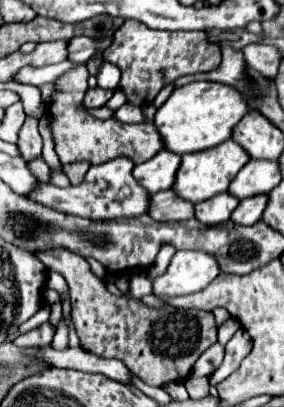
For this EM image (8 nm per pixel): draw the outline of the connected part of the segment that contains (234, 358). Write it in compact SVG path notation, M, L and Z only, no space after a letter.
M239 328L239 330L231 336L231 340L227 342L223 364L219 366L219 370L215 370L215 372L211 374L211 380L209 380L209 382L215 386L215 384L223 382L229 374L233 374L233 372L239 368L241 360L249 354L249 348L251 348L249 334L247 334L245 330L241 330L241 328Z

